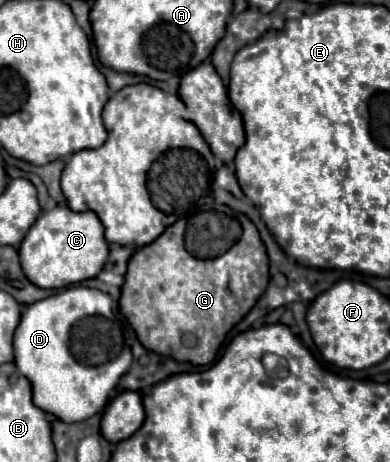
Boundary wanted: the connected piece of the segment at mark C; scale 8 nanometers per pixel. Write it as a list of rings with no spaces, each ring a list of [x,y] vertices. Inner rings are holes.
[[[55,207],[37,217],[37,223],[25,235],[19,257],[25,277],[41,289],[61,289],[71,283],[93,279],[105,265],[109,245],[103,237],[101,221],[93,211],[75,213],[69,207]]]

